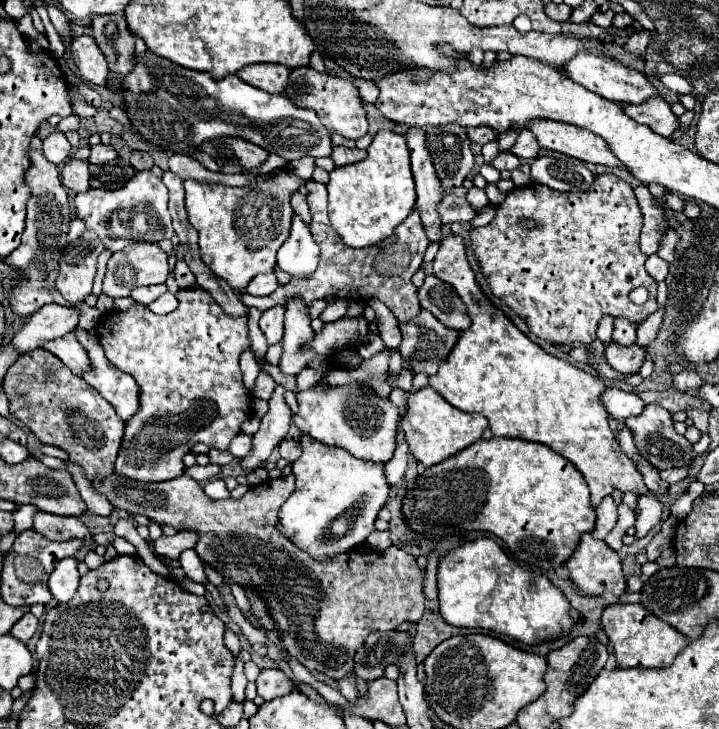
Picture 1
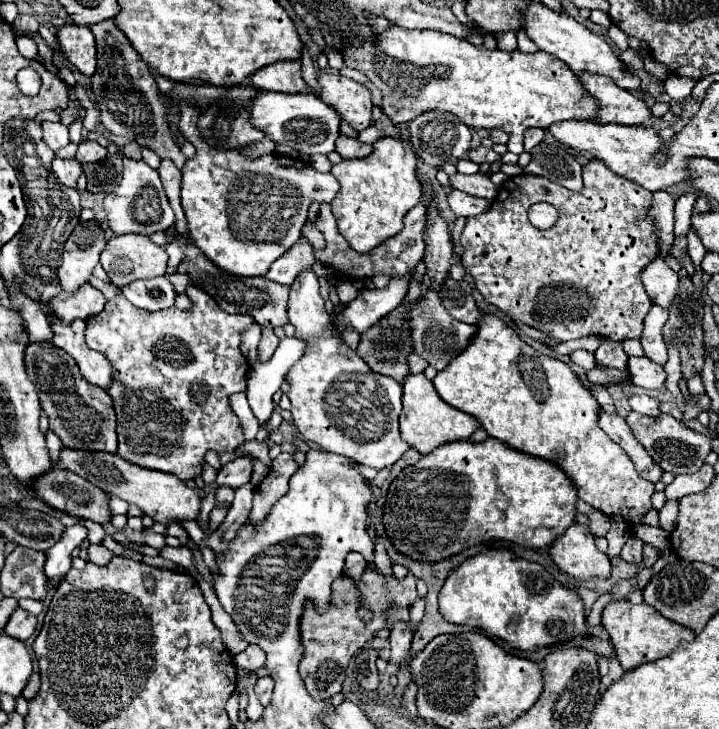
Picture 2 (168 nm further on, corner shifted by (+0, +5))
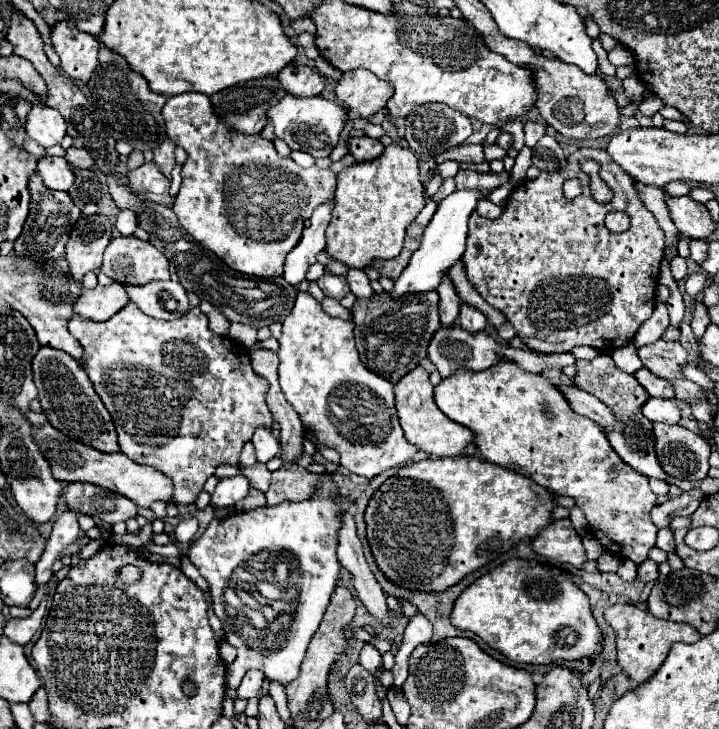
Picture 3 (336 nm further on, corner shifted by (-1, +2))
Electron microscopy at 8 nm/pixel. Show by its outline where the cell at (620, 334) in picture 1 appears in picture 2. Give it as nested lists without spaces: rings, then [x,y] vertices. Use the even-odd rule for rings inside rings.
[[[607,339],[601,341],[601,345],[599,345],[597,351],[595,351],[595,363],[597,363],[599,367],[619,369],[619,371],[623,373],[623,377],[625,377],[625,373],[627,373],[627,359],[629,359],[629,357],[625,355],[621,343],[607,343]]]

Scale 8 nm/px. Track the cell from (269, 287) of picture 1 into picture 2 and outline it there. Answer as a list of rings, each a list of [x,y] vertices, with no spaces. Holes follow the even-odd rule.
[[[301,235],[299,243],[295,243],[295,247],[291,247],[291,251],[287,251],[287,255],[279,257],[271,265],[271,271],[265,277],[271,281],[277,281],[277,283],[291,285],[303,271],[311,269],[313,263],[315,263],[313,245],[307,237]]]

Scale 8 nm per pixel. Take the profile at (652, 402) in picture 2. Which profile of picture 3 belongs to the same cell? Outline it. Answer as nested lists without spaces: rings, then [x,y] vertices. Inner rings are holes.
[[[648,398],[642,406],[642,414],[652,422],[664,422],[664,424],[678,424],[680,410],[672,400],[662,398]]]

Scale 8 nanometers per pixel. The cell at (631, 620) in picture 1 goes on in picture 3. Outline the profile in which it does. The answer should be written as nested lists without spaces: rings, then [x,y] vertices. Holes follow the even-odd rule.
[[[614,604],[604,612],[606,622],[616,632],[616,646],[618,646],[618,664],[622,670],[638,684],[648,680],[660,664],[666,660],[670,646],[674,642],[696,642],[700,634],[688,624],[676,624],[670,620],[660,620],[652,616],[648,610],[640,610],[634,604]]]

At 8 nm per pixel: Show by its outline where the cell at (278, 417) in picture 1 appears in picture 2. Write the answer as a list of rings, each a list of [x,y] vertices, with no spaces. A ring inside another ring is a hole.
[[[241,457],[241,459],[235,459],[235,461],[227,463],[217,473],[217,485],[219,487],[239,489],[241,485],[249,483],[249,479],[251,479],[251,463],[253,463],[253,457]]]

